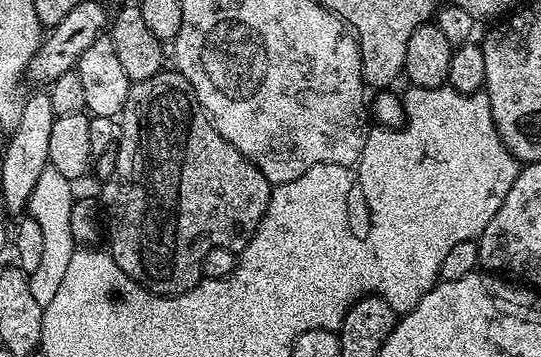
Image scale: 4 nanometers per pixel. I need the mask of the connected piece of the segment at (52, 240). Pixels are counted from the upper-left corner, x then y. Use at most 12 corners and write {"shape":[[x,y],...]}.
{"shape":[[49,167],[38,175],[27,216],[42,231],[30,292],[49,305],[70,255],[73,182]]}

